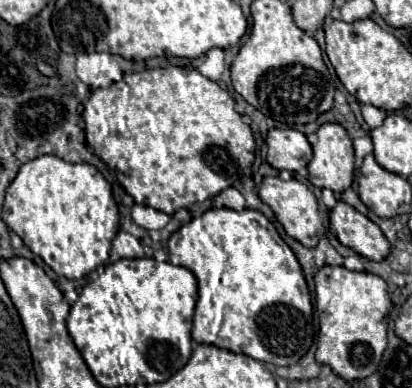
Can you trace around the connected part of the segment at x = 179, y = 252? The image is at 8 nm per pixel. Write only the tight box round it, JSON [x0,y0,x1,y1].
[168,209,314,365]

